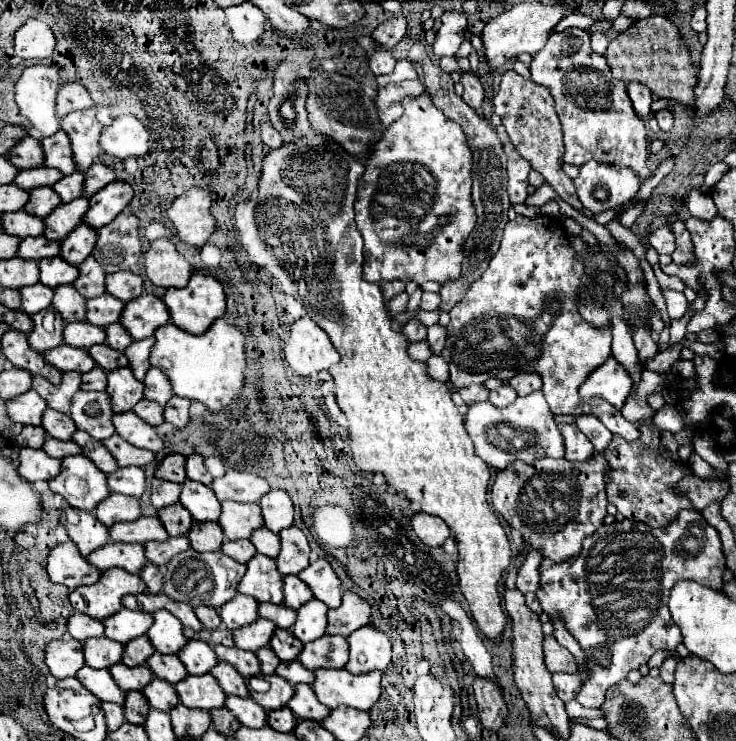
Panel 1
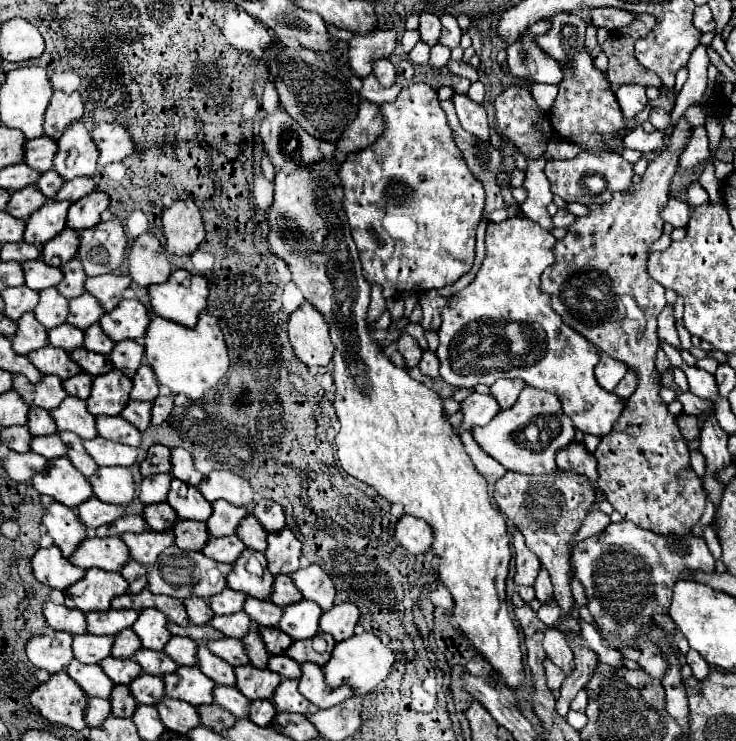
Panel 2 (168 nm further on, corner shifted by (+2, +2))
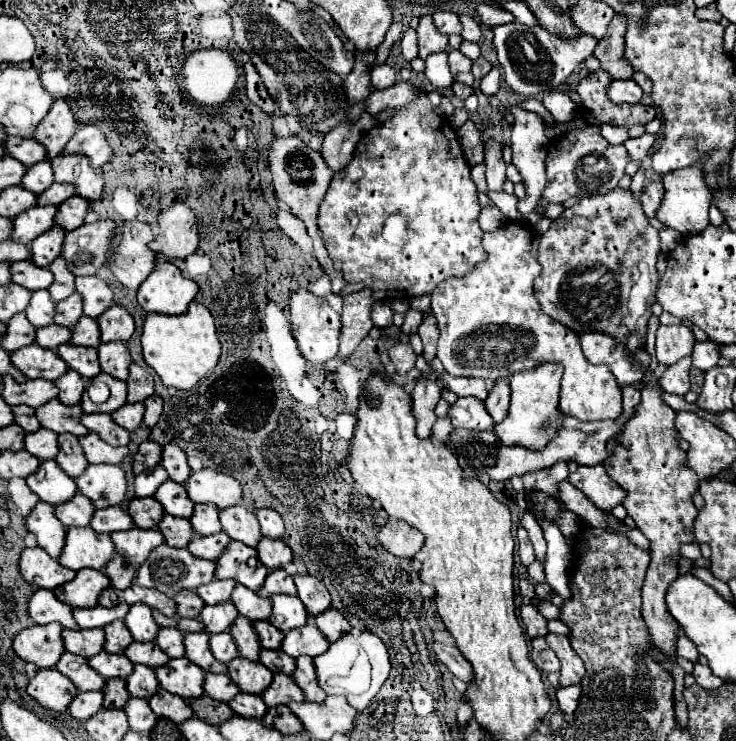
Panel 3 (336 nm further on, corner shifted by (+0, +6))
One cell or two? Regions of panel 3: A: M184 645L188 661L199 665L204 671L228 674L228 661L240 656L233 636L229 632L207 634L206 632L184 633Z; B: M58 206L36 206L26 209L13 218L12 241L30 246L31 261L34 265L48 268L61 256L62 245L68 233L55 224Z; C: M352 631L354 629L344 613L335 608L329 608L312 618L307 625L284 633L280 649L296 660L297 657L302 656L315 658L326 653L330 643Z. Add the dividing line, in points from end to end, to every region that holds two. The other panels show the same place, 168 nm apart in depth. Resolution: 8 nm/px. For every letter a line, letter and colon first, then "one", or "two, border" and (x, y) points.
A: two, border (209, 634), (208, 644), (210, 651), (217, 660), (226, 664)
B: two, border (55, 224), (39, 234), (30, 243), (30, 246)
C: two, border (311, 620), (319, 631), (330, 642)

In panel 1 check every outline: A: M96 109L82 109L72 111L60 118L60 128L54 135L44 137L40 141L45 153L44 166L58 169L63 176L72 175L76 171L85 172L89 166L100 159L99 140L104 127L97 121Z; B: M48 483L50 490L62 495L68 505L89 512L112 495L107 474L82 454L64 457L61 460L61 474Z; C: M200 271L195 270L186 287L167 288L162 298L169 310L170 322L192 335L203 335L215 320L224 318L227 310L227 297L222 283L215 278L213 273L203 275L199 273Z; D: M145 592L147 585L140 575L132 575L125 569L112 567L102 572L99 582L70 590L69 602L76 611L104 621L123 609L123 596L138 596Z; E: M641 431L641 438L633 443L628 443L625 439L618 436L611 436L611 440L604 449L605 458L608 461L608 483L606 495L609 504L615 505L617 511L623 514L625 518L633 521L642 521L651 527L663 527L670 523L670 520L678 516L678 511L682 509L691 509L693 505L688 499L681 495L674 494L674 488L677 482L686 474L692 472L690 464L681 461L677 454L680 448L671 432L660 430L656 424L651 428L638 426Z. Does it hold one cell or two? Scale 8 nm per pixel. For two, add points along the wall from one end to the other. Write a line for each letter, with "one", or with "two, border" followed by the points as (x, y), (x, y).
A: two, border (59, 128), (69, 139), (77, 170)
B: one
C: one
D: one
E: one

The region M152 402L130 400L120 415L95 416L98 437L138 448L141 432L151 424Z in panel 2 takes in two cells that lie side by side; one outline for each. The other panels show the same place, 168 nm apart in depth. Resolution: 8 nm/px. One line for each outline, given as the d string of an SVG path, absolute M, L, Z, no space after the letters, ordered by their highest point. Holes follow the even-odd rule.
M130 400L120 416L127 421L132 428L138 429L139 432L145 431L151 424L152 402L142 402Z
M120 415L95 416L95 426L98 437L103 437L104 440L130 445L132 448L138 448L141 444L141 432L132 428Z

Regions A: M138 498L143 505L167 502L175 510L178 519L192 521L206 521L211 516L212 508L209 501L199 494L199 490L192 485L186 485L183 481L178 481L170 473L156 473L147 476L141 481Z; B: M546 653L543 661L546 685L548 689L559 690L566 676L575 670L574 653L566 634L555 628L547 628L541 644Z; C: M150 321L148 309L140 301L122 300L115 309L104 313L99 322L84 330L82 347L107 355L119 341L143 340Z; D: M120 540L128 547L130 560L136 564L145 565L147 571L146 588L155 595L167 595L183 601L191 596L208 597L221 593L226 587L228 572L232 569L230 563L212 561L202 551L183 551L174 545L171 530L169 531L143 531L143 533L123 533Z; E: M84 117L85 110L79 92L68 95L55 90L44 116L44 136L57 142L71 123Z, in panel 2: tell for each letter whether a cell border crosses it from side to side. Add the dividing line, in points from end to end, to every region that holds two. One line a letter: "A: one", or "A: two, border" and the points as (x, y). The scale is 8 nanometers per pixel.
A: two, border (174, 478), (169, 483), (166, 501)
B: two, border (546, 658), (548, 657), (566, 675)
C: two, border (98, 322), (99, 327), (114, 343)
D: two, border (173, 544), (167, 546), (147, 567)
E: one

